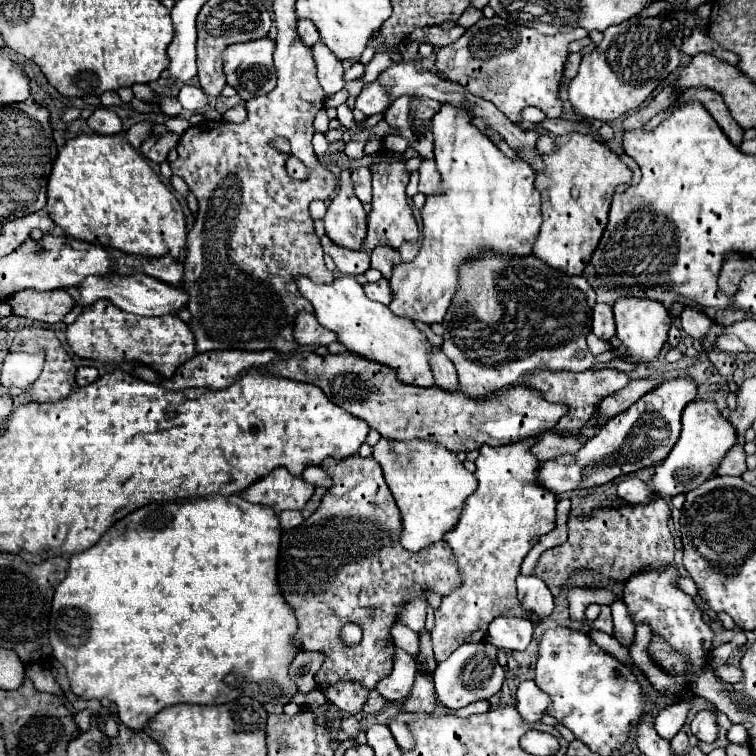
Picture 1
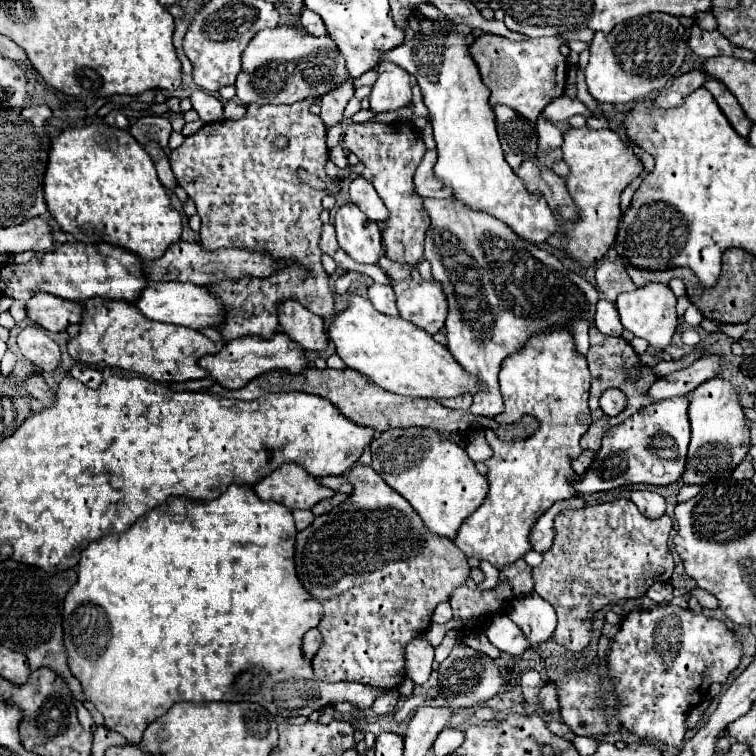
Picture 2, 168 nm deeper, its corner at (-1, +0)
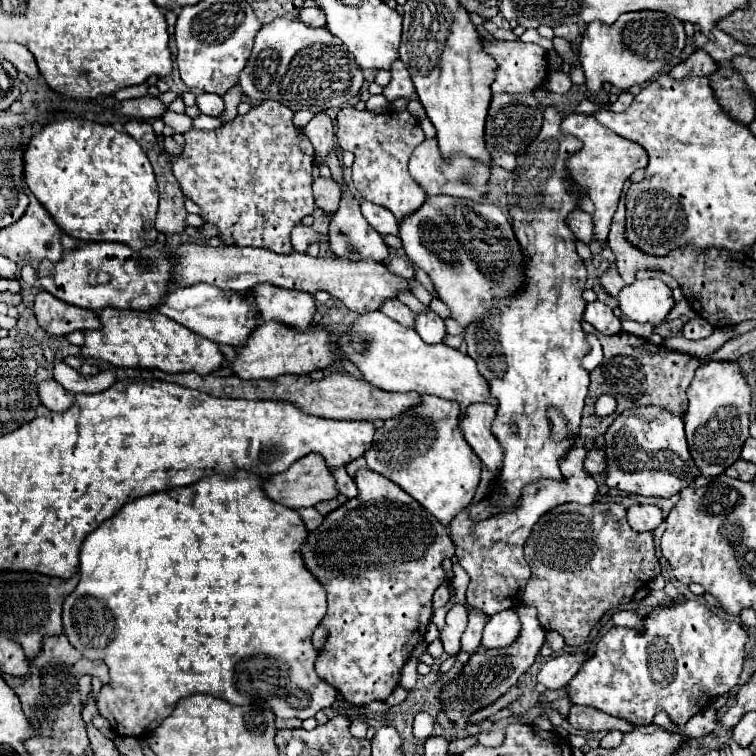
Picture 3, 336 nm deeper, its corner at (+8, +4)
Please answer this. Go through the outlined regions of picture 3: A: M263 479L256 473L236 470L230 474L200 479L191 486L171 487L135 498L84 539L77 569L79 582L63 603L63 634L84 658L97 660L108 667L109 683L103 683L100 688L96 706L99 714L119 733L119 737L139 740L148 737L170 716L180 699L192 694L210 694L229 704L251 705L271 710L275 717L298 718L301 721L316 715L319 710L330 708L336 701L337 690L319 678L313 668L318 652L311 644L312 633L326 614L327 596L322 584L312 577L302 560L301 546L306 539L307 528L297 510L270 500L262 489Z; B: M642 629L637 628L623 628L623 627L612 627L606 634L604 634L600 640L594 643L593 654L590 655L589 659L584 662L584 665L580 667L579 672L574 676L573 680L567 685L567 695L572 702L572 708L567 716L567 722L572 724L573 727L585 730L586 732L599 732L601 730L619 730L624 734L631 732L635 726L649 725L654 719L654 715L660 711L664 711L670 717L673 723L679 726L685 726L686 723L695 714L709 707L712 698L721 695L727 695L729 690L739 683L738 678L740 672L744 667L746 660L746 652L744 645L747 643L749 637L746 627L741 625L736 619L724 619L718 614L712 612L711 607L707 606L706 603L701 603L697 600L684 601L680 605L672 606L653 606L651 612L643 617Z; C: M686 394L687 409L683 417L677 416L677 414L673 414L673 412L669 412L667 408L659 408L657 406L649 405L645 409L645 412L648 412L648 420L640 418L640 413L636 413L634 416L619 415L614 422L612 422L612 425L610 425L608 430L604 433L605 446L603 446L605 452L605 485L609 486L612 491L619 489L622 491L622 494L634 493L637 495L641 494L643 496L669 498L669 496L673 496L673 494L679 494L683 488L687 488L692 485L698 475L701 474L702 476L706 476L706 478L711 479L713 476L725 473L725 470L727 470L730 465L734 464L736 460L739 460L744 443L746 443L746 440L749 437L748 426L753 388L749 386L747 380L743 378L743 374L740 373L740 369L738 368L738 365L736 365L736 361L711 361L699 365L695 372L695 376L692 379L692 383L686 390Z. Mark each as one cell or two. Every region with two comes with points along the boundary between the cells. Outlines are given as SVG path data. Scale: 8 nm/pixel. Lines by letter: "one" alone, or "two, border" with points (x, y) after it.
A: one
B: two, border (572, 705), (579, 704), (595, 707), (615, 717), (627, 719), (634, 726)
C: two, border (683, 417), (684, 434), (689, 456), (699, 474)

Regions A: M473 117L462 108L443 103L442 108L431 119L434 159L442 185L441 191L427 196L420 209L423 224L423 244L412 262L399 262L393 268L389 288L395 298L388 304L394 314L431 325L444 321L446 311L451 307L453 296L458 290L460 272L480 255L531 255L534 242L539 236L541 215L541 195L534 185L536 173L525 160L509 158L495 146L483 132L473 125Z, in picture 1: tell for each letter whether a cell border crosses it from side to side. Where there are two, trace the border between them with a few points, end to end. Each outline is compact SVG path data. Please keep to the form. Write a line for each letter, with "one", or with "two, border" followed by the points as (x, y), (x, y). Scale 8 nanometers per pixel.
A: one

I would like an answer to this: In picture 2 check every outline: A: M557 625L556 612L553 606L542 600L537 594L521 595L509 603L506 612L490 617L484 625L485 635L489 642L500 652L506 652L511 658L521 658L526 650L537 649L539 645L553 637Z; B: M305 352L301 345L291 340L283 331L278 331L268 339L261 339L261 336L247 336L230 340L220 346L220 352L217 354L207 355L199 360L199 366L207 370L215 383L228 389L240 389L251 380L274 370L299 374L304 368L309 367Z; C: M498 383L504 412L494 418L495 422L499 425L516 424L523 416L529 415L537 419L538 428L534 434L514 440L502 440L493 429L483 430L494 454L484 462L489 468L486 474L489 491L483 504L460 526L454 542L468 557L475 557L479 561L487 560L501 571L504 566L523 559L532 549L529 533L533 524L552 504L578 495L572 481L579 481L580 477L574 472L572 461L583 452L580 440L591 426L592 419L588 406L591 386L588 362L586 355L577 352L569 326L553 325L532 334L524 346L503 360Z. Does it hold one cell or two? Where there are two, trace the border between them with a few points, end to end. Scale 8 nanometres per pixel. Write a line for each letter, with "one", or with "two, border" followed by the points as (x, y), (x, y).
A: two, border (505, 613), (522, 632), (529, 648)
B: one
C: one

